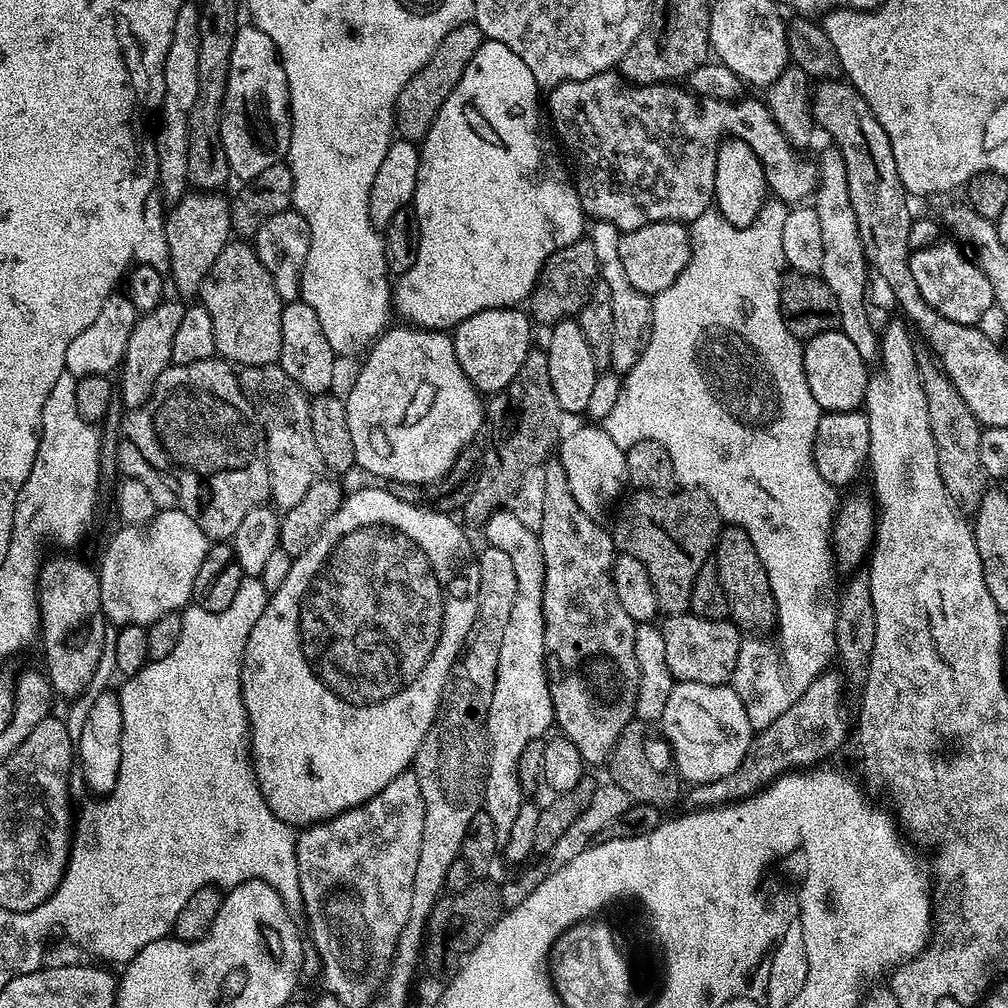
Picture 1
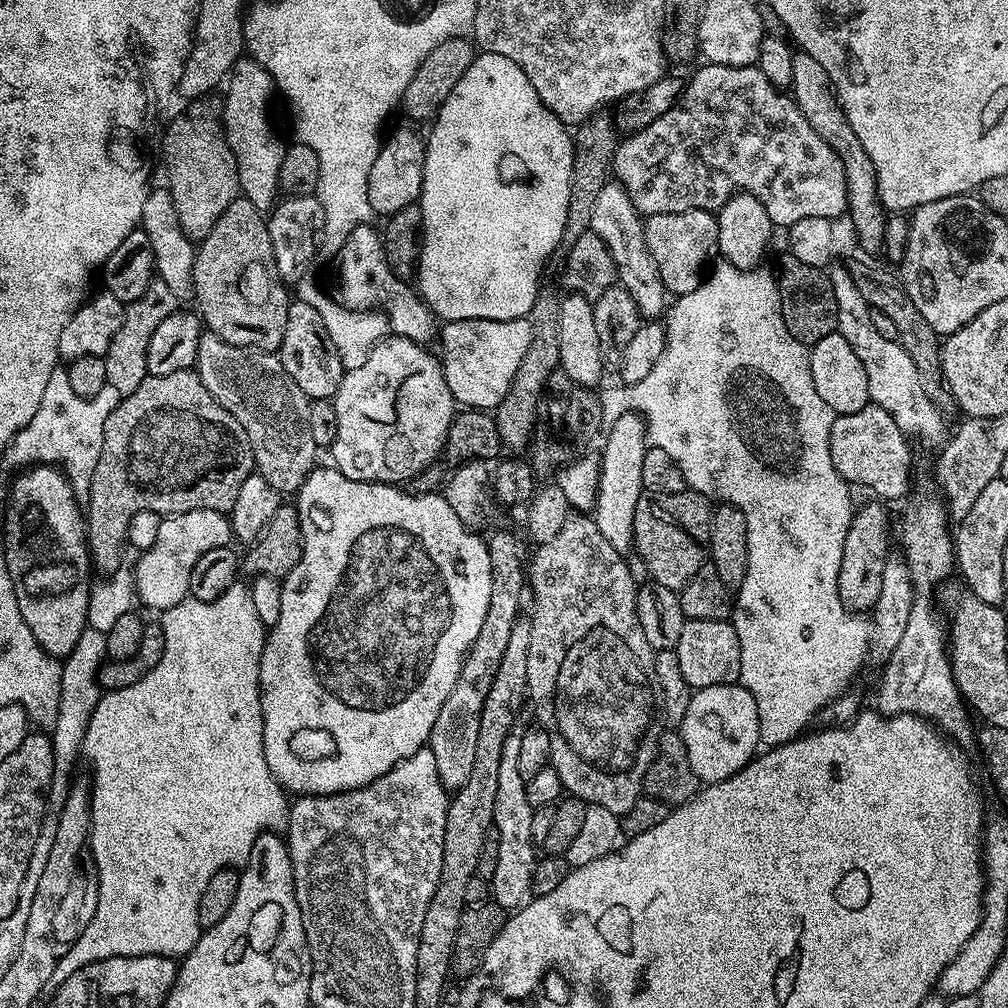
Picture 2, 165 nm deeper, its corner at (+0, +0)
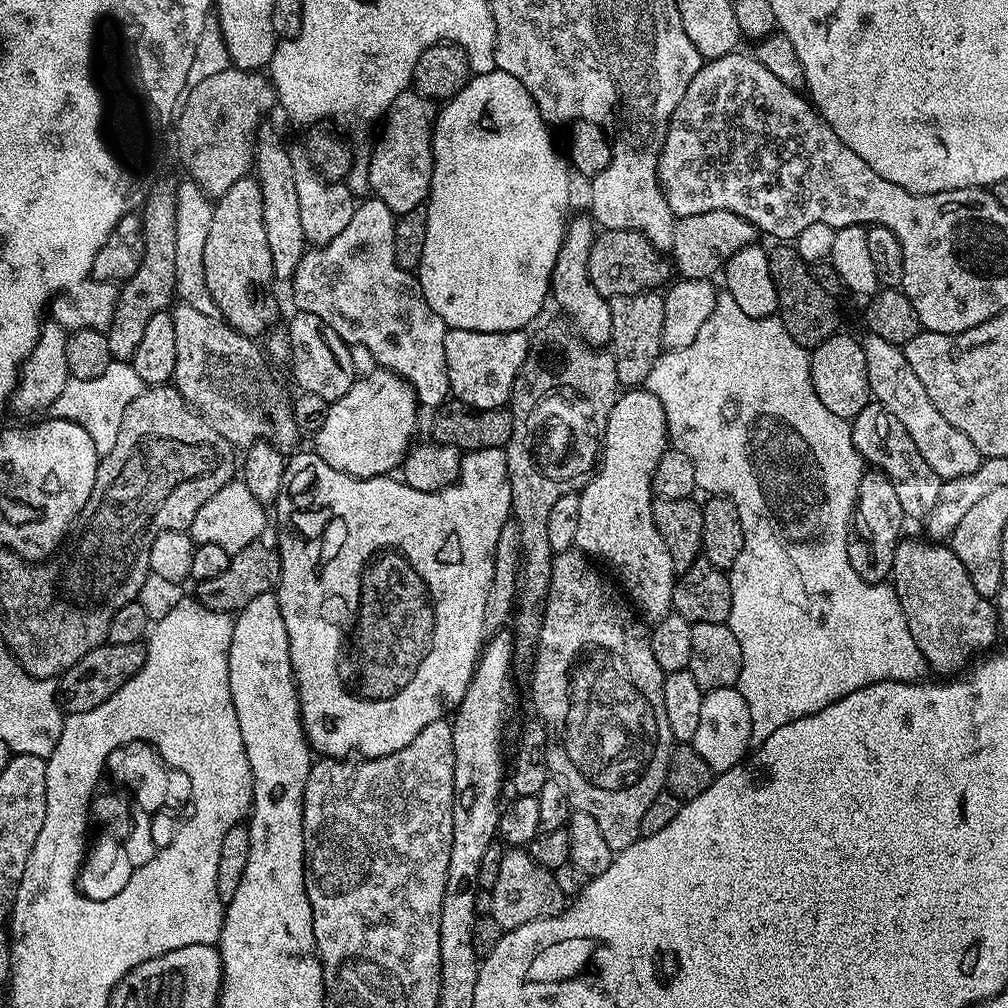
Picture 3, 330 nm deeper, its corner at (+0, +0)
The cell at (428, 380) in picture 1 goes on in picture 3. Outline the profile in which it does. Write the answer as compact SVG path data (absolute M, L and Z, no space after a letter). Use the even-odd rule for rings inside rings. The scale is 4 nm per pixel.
M386 370L371 372L369 376L356 379L350 390L342 394L342 398L329 403L326 422L322 422L320 429L314 433L314 450L320 455L322 462L326 462L326 466L334 466L334 470L356 480L395 473L414 442L412 435L416 432L416 408L418 409L418 401L407 381Z

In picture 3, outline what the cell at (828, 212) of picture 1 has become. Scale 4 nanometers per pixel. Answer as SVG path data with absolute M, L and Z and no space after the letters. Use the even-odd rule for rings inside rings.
M871 334L865 337L862 343L866 354L866 370L875 403L890 410L890 414L894 414L894 418L906 426L906 434L910 434L914 446L918 446L918 454L926 458L930 470L934 470L941 481L974 474L982 461L980 451L974 442L970 442L970 438L966 438L966 434L962 434L962 430L954 430L954 426L950 426L950 422L938 414L934 402L930 402L930 394L926 394L926 386L922 386L922 382L918 382L918 374L910 370L910 362L906 362L903 347Z

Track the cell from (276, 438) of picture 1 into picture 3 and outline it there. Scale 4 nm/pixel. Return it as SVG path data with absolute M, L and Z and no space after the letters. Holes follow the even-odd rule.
M183 302L177 303L171 309L171 314L174 322L174 354L176 355L172 380L185 404L203 416L210 427L222 438L226 438L226 442L230 442L237 450L246 450L257 440L267 440L269 444L281 450L295 449L298 429L294 422L289 397L286 398L280 393L280 388L276 385L271 370L268 369L269 361L265 353L261 349L260 353L252 345L255 344L253 337L235 332L217 318L206 318L206 314L201 314L199 310L194 310L194 306Z

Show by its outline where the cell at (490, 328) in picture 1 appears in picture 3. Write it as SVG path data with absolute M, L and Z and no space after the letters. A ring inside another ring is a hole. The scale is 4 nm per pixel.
M448 328L444 333L446 346L446 374L451 395L464 404L475 408L503 408L512 399L514 378L526 362L528 342L527 331L479 332Z

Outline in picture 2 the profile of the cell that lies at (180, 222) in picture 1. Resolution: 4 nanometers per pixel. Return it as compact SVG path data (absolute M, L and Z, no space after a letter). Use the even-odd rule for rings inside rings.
M199 96L188 106L188 112L174 117L164 132L164 164L169 172L166 187L174 198L180 228L193 242L199 242L214 230L222 210L238 199L241 190L236 159L224 138L221 97Z

